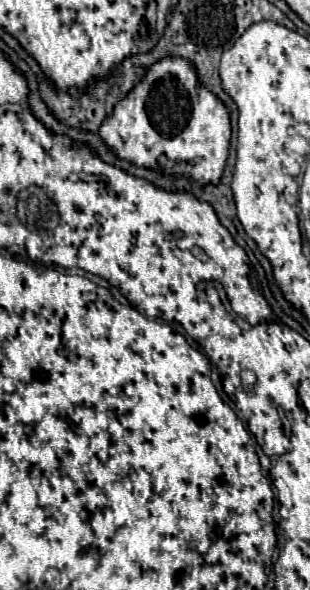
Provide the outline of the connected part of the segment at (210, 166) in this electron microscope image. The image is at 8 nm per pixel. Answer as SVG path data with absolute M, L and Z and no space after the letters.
M164 58L116 104L114 114L100 126L100 138L120 160L134 166L178 174L198 186L216 186L220 184L228 158L230 116L224 104L200 84L188 60Z

